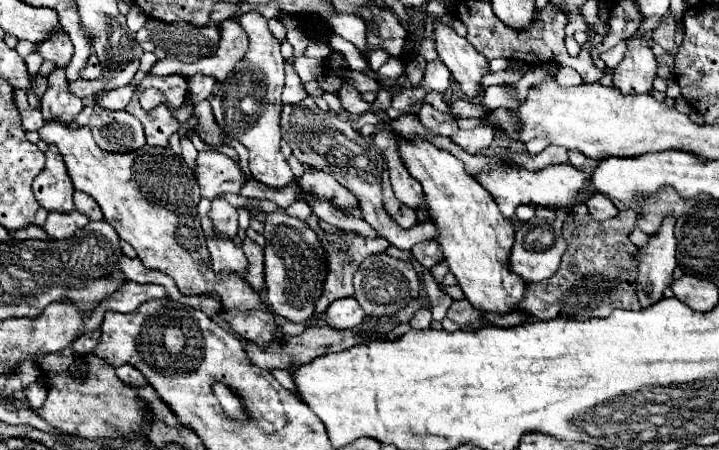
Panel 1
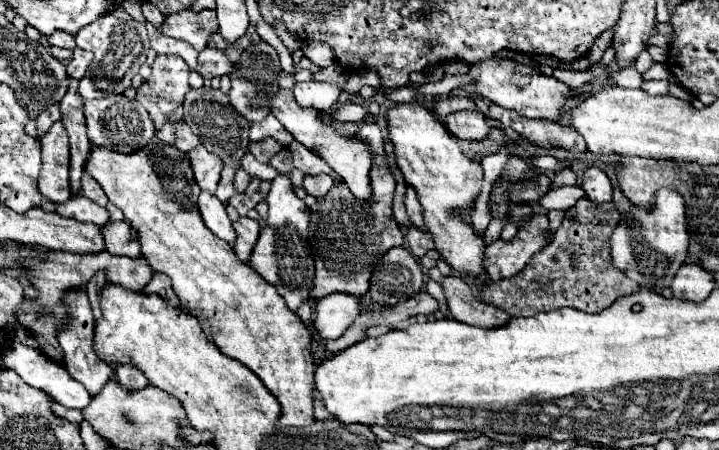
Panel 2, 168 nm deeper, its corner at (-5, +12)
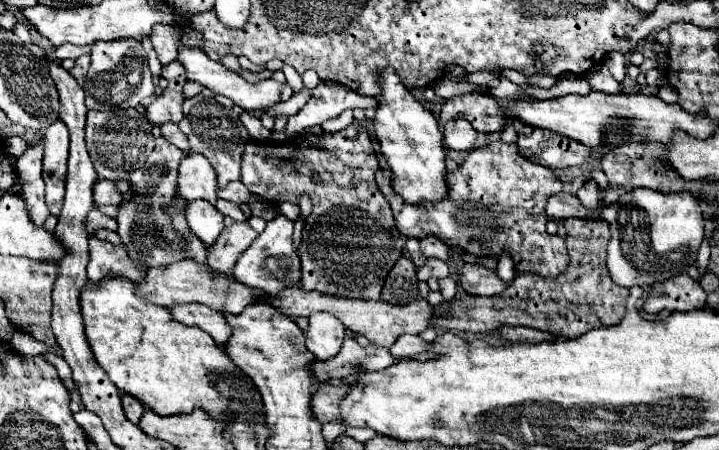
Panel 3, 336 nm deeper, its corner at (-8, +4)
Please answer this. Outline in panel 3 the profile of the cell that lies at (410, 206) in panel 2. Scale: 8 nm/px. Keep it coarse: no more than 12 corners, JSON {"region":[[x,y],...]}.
{"region":[[435,236],[421,240],[421,252],[427,258],[449,258],[447,244]]}

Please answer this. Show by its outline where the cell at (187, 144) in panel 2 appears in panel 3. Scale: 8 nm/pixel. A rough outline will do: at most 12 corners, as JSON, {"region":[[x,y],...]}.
{"region":[[177,124],[159,126],[161,136],[171,144],[191,154],[187,136],[183,136]]}

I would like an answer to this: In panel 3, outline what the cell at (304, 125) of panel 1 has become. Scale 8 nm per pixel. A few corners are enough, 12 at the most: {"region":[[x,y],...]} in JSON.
{"region":[[181,46],[185,78],[227,96],[243,110],[279,102],[275,80],[247,82],[201,48]]}

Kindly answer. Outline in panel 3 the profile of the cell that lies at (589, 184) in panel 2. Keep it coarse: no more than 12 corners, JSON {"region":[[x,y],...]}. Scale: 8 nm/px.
{"region":[[585,182],[577,192],[585,208],[599,206],[599,186]]}

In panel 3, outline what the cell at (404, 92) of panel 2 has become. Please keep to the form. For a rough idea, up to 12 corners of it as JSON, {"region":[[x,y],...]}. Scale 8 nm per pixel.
{"region":[[319,82],[285,132],[301,134],[337,118],[343,110],[373,108],[377,98],[351,92],[335,82]]}

